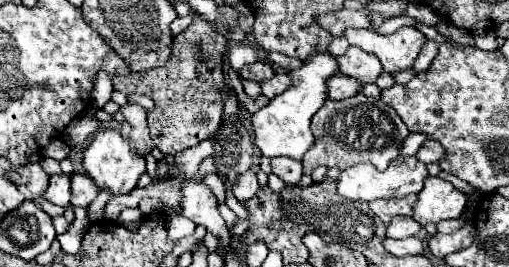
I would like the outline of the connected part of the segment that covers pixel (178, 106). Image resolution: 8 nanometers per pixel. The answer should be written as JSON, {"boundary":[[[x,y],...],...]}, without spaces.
{"boundary":[[[193,19],[191,27],[173,39],[173,51],[167,65],[159,69],[149,69],[145,73],[113,77],[115,91],[121,91],[125,95],[139,93],[153,99],[155,109],[147,115],[147,119],[151,139],[163,155],[177,155],[219,131],[221,113],[225,105],[225,51],[227,39],[213,31],[213,27],[209,27],[209,23],[205,23],[203,19]]]}

